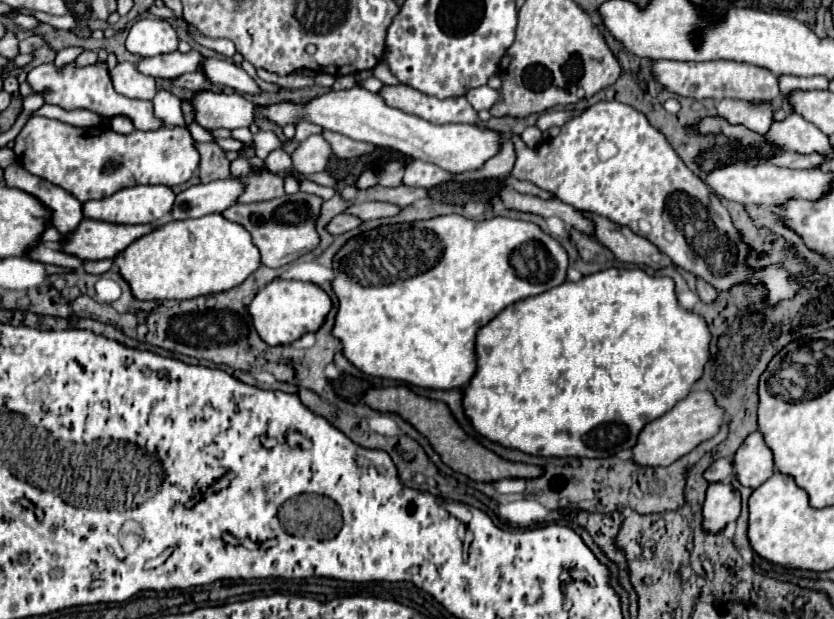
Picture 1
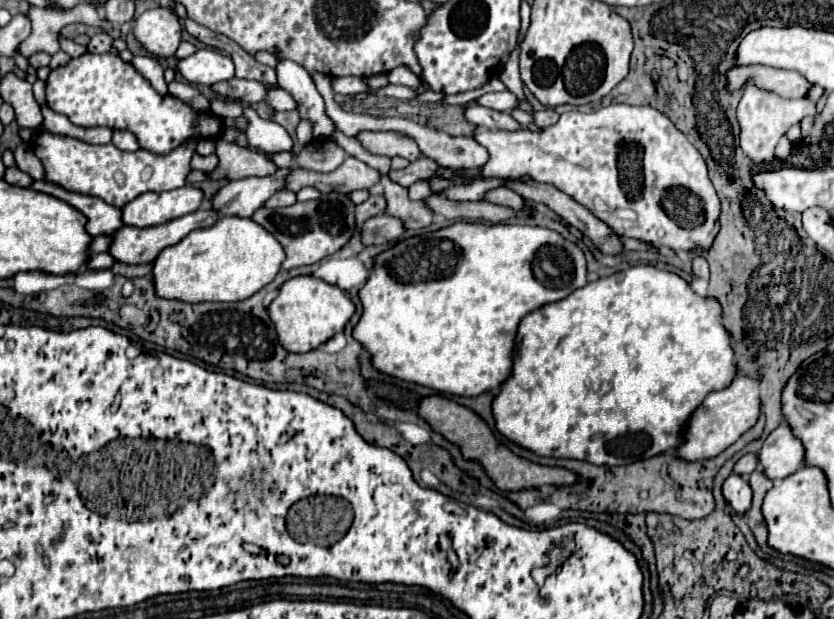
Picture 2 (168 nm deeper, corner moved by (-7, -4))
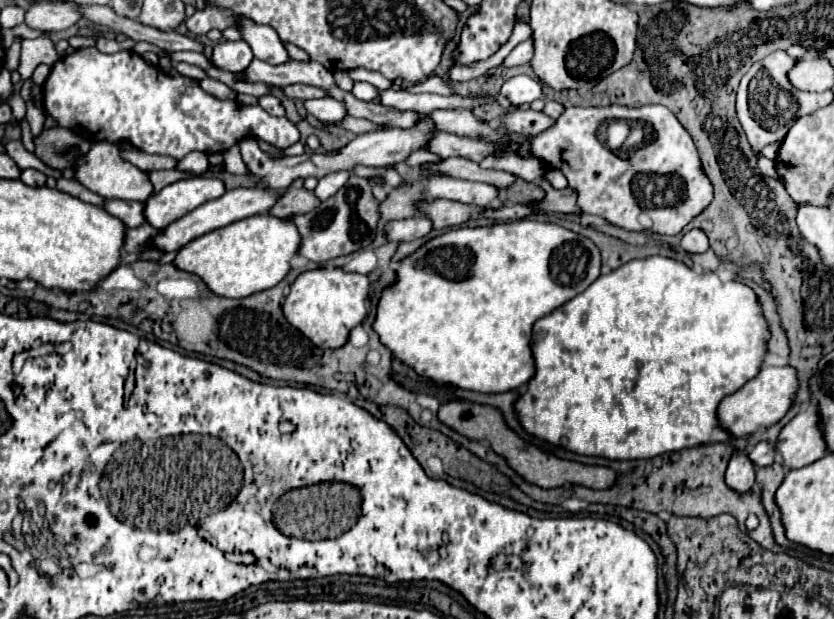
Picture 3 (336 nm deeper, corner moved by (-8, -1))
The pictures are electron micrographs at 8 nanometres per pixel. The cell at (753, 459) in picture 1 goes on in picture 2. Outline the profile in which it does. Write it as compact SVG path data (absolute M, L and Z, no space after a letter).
M781 424L765 438L759 452L759 462L765 468L767 478L787 478L805 466L805 446L793 434L789 424Z

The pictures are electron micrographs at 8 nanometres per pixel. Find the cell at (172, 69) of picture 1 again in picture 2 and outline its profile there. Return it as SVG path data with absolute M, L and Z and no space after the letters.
M197 50L193 56L179 60L177 70L185 76L187 82L197 84L217 84L235 76L235 66L229 54L219 50Z

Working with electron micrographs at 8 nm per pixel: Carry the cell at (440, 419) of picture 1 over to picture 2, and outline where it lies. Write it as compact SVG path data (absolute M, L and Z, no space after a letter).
M429 396L421 402L419 406L419 416L429 422L429 426L443 434L449 442L457 444L463 452L465 458L475 458L483 464L485 472L489 474L489 478L501 488L501 490L523 490L523 488L539 488L539 486L545 486L545 484L557 484L557 486L571 486L579 480L579 476L567 468L559 468L559 466L541 466L541 464L535 464L527 458L519 458L515 454L511 454L511 450L501 444L493 430L467 406L463 404L457 404L449 398L443 398L443 396Z

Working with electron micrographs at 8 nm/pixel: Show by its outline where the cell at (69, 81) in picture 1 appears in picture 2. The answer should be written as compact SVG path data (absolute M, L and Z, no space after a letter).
M83 54L73 58L69 64L55 68L47 78L47 106L65 114L77 126L107 126L111 130L129 130L137 136L139 146L153 154L169 154L179 148L185 140L215 140L223 132L223 120L211 112L197 112L181 98L171 94L161 96L129 62L123 62L113 54Z

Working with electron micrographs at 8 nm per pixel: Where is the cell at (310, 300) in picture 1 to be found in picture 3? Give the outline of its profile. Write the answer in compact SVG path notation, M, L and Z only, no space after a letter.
M338 267L304 271L290 285L290 293L282 303L282 313L292 327L304 333L320 349L342 347L348 339L352 327L360 325L366 317L366 297L368 297L368 275L344 273Z

